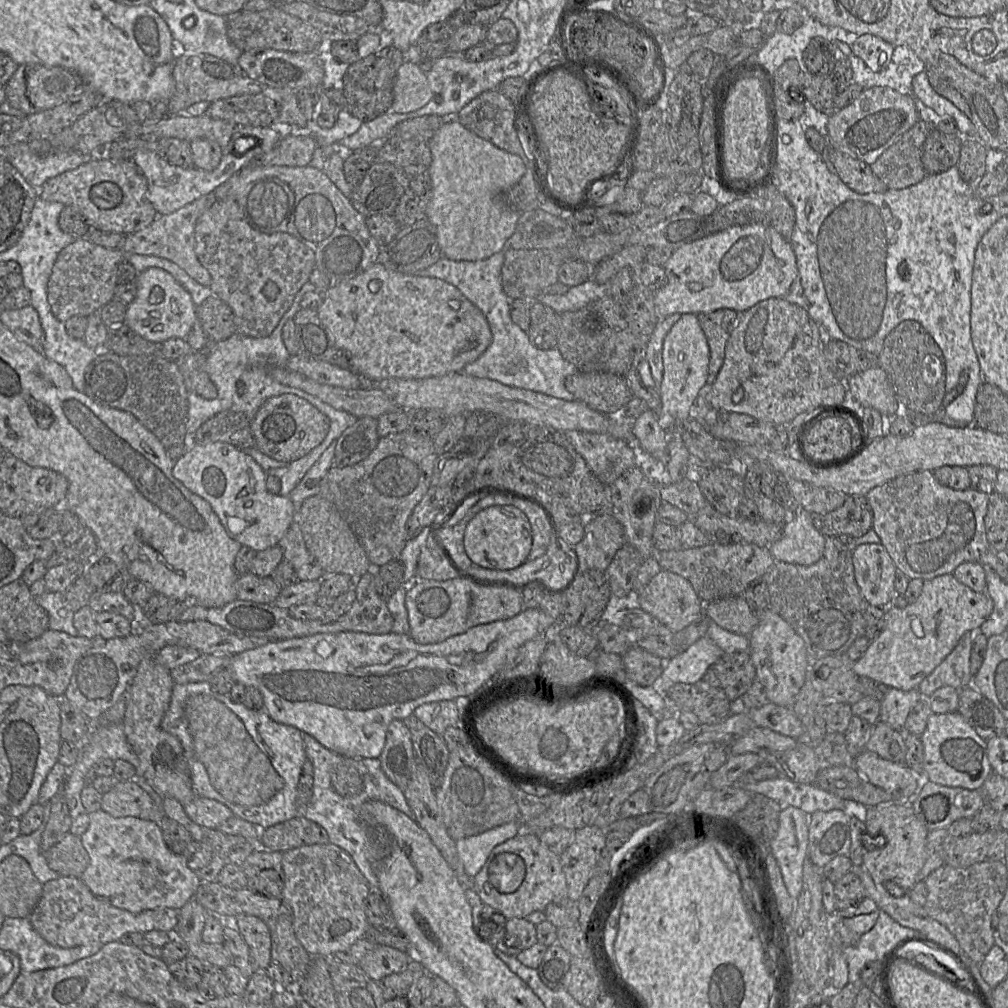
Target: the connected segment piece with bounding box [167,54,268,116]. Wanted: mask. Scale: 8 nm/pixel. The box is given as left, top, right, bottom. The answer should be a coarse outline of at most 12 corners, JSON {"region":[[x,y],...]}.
{"region":[[202,57],[175,59],[167,115],[189,106],[268,91],[244,74],[219,79]]}

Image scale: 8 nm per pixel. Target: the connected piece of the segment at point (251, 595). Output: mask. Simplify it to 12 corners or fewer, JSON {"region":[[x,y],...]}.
{"region":[[249,571],[236,582],[237,599],[273,603],[281,590],[271,576]]}

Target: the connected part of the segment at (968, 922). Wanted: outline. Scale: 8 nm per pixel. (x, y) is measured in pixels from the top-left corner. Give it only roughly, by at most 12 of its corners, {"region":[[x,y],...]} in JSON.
{"region":[[1004,861],[943,864],[923,908],[980,965],[1007,889]]}

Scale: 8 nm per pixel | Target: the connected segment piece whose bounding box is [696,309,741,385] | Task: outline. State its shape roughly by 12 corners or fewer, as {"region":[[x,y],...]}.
{"region":[[741,313],[696,314],[710,350],[707,384],[715,381]]}

